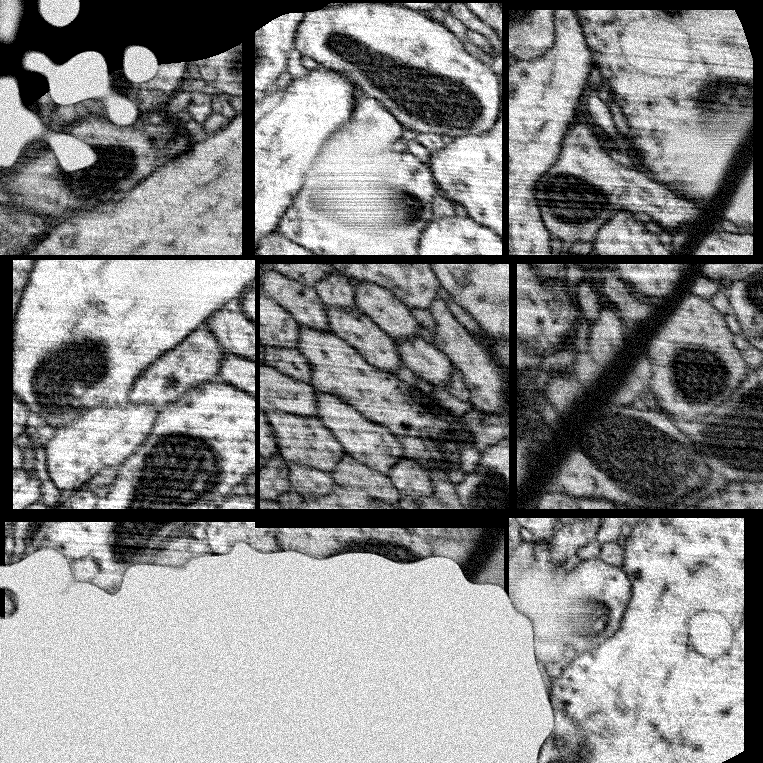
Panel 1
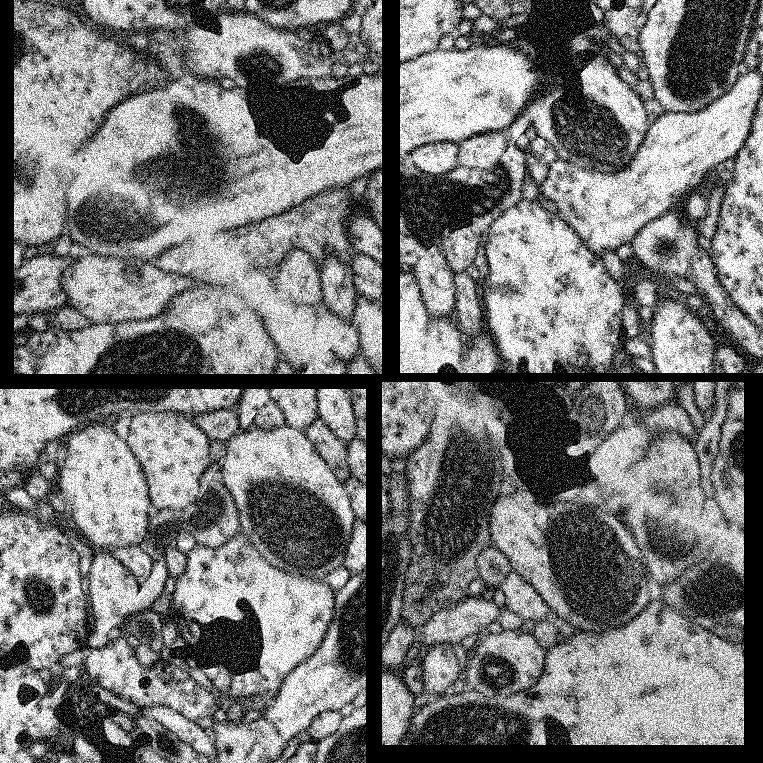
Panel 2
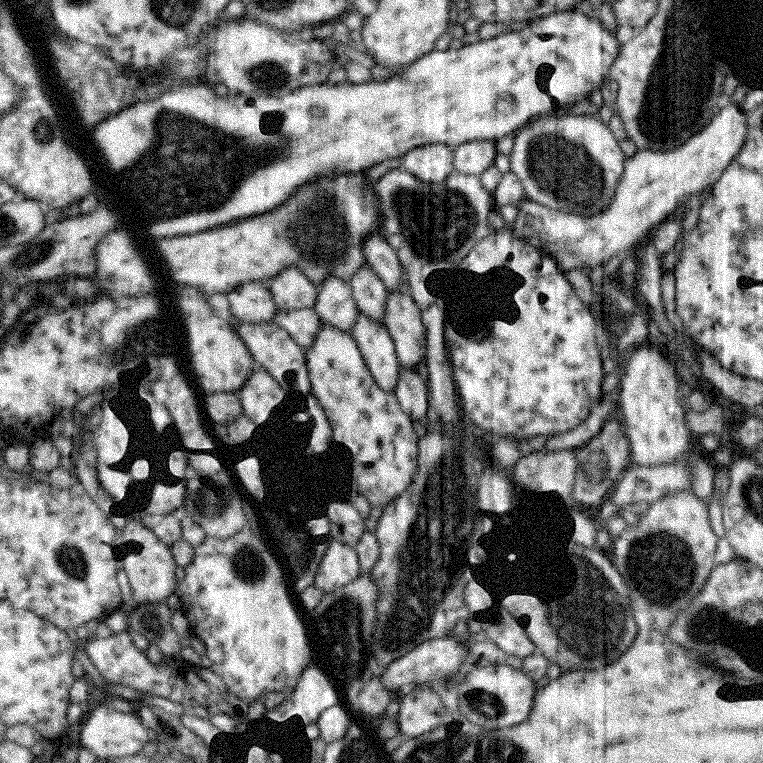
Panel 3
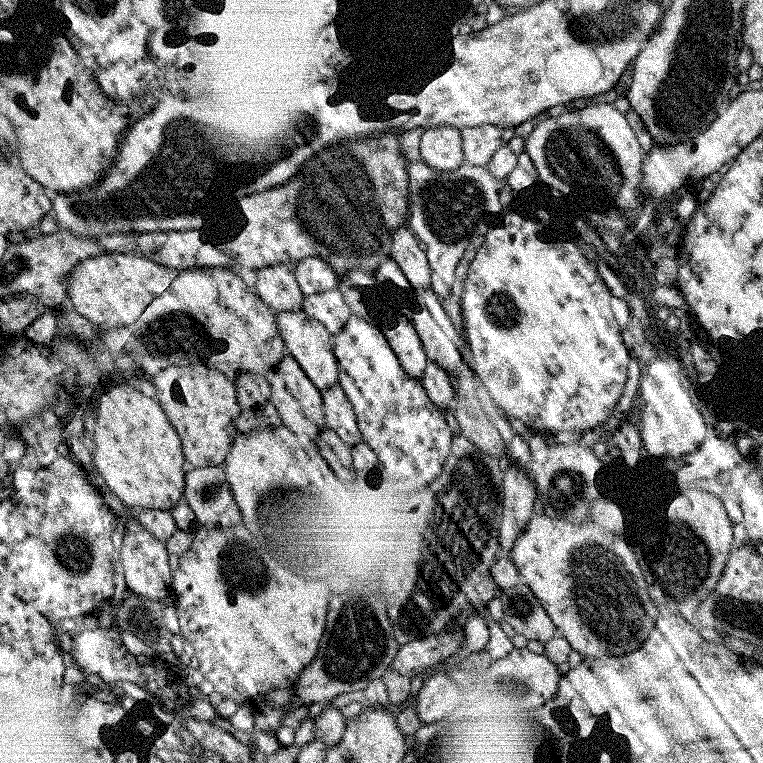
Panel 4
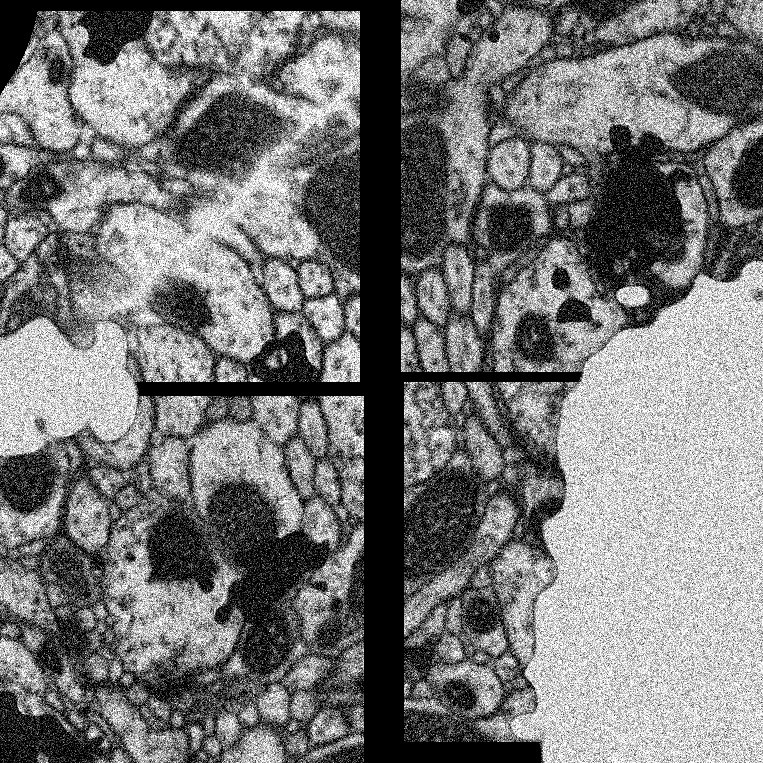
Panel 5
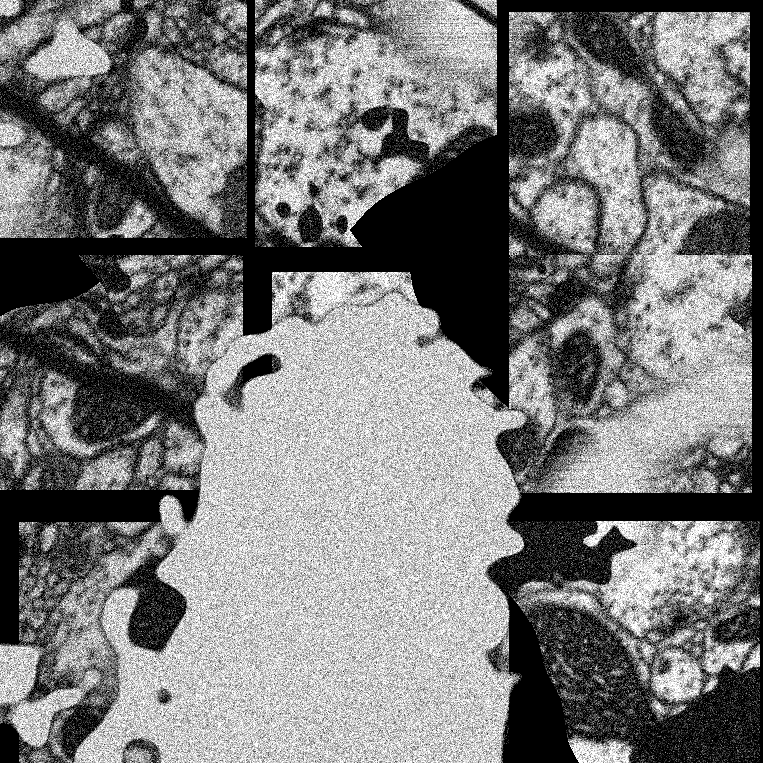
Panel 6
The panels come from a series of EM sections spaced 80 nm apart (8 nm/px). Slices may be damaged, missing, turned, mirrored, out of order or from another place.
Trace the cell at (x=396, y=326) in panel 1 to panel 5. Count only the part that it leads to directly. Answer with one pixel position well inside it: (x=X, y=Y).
(x=465, y=351)

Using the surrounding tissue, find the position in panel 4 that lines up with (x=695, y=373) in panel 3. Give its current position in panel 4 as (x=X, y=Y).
(x=711, y=357)

